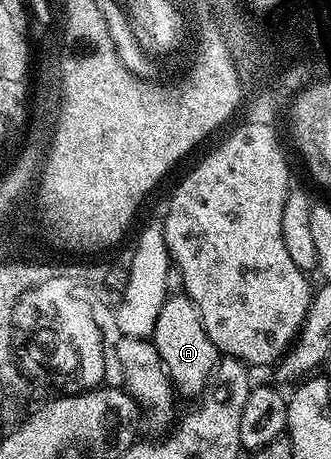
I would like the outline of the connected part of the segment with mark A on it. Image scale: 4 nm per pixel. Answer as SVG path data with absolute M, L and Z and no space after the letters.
M183 293L169 294L167 301L162 305L162 313L158 313L158 321L152 330L150 342L156 346L156 352L164 362L164 370L168 372L173 388L179 394L181 391L184 395L192 395L191 397L198 397L204 392L204 386L212 376L213 369L222 358L214 341L206 337L202 317L194 301L190 301L190 297Z

